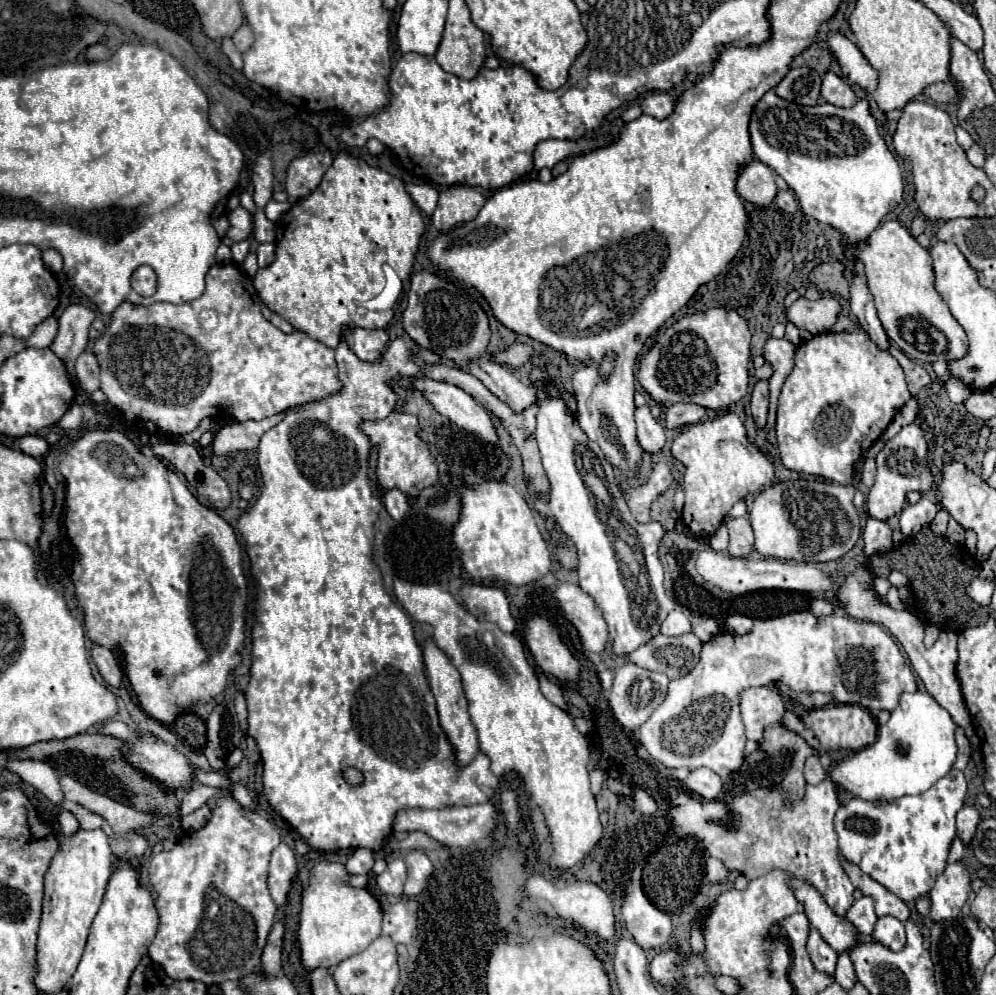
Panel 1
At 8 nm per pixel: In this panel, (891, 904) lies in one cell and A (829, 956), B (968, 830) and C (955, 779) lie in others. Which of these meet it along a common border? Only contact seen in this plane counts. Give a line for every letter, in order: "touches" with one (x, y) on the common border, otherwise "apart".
A: apart
B: apart
C: touches (876, 880)

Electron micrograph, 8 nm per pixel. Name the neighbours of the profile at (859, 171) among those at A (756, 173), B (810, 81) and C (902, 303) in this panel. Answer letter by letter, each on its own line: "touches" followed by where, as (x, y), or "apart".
A: touches (765, 164)
B: touches (794, 102)
C: touches (867, 239)

